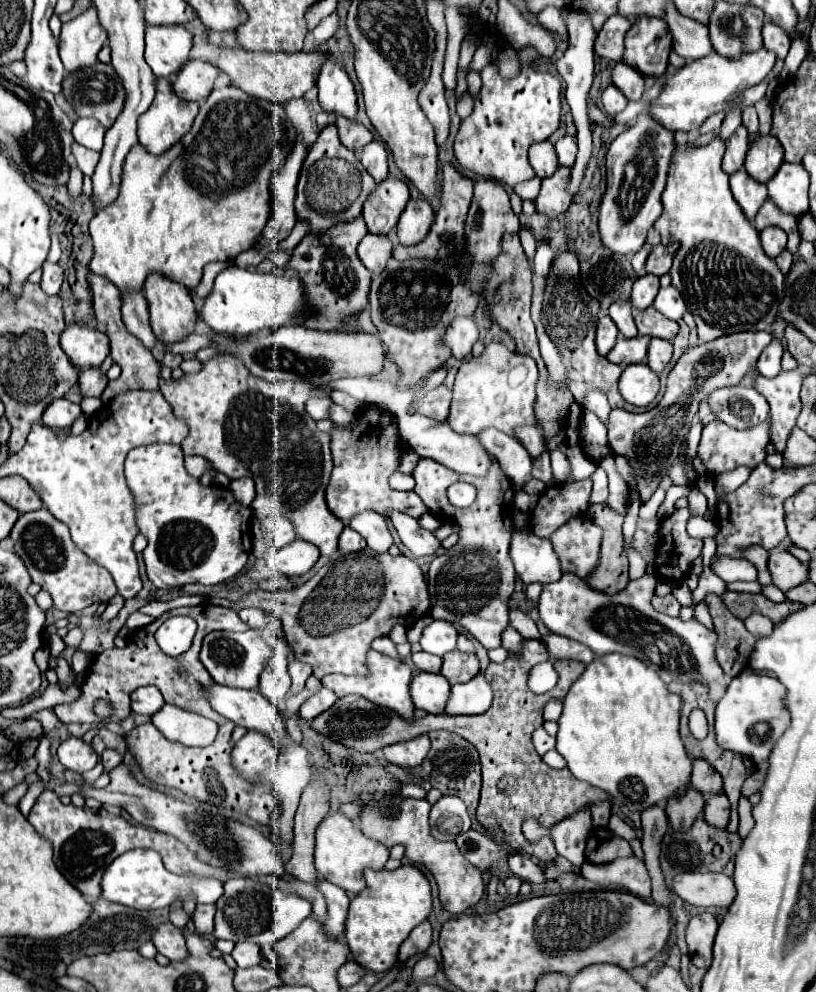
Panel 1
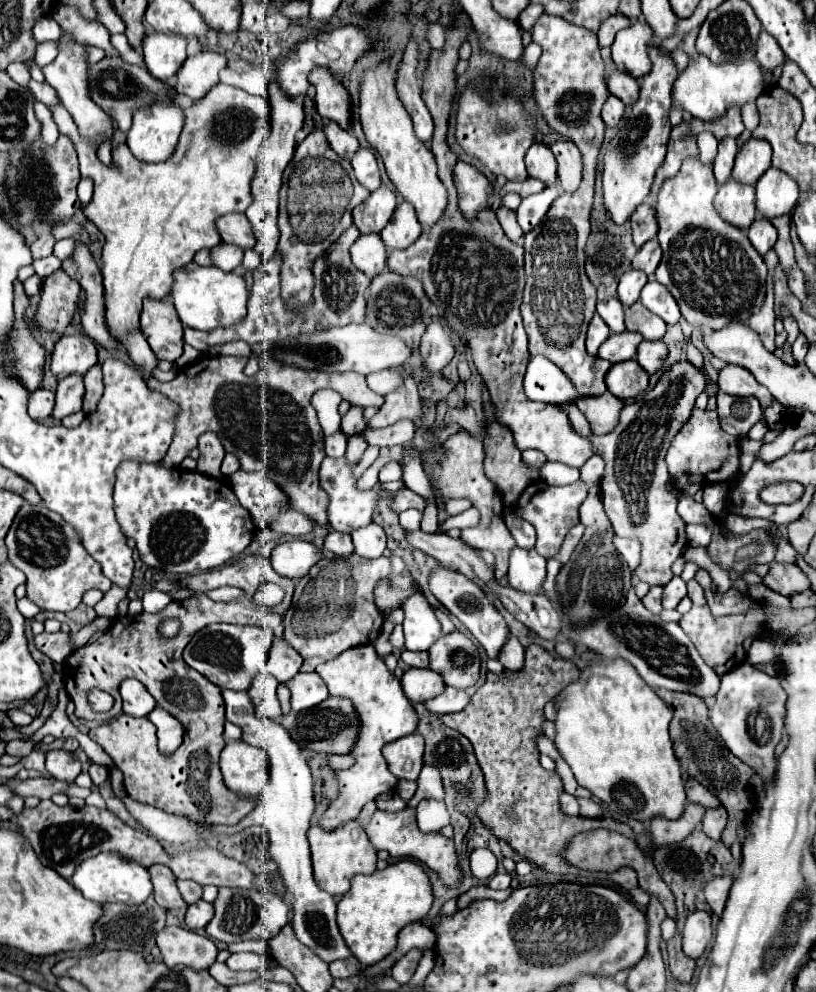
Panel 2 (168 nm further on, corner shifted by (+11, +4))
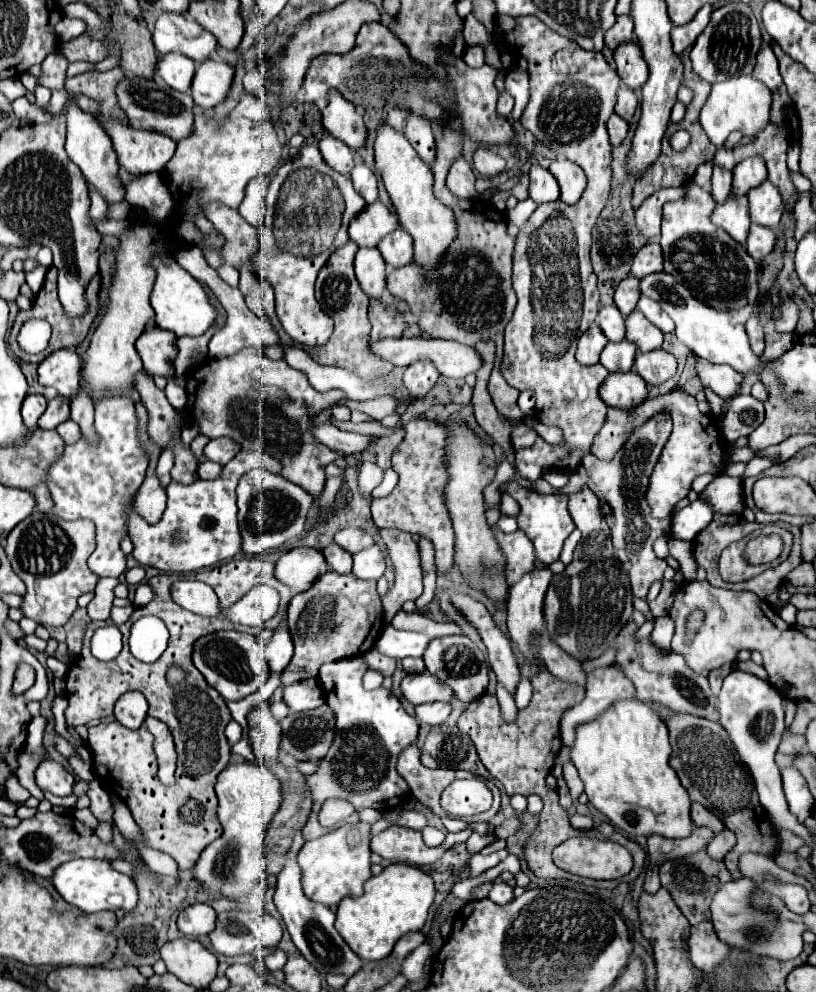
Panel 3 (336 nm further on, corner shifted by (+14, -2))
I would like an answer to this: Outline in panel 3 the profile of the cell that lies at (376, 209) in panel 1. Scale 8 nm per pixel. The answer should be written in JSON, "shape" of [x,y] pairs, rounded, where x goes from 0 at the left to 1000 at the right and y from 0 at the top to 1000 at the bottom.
{"shape":[[[461,203],[449,207],[446,213],[431,221],[426,235],[439,249],[461,249],[471,237],[480,235],[488,229],[488,219],[468,205]]]}

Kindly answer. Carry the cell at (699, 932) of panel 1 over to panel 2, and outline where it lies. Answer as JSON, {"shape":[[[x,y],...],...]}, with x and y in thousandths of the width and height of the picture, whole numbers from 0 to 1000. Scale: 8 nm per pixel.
{"shape":[[[852,918],[842,924],[837,934],[837,961],[847,967],[857,967],[866,953],[874,949],[871,922],[864,918]]]}

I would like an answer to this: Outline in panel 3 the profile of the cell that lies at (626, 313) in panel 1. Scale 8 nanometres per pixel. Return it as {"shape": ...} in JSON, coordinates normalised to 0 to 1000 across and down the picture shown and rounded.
{"shape":[[[755,307],[738,309],[735,316],[733,316],[733,326],[735,326],[735,332],[740,334],[740,338],[748,344],[755,346],[755,344],[762,344],[765,342],[765,320],[757,314]]]}

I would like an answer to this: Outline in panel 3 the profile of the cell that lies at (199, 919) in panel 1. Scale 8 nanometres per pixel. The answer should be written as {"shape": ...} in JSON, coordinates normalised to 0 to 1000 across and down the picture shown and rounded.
{"shape":[[[238,910],[221,918],[218,936],[228,945],[245,945],[260,941],[265,934],[265,918],[255,910]]]}

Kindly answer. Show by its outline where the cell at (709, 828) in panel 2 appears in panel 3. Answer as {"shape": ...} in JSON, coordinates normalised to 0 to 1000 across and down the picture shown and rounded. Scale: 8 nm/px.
{"shape":[[[887,836],[885,840],[880,840],[880,842],[870,848],[870,852],[868,852],[865,858],[868,858],[868,862],[873,862],[873,866],[887,866],[890,860],[892,860],[900,852],[902,852],[900,840],[892,838],[892,836]]]}

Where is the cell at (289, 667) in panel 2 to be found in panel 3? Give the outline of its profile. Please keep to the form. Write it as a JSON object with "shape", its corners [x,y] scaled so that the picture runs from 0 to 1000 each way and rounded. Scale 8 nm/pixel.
{"shape":[[[341,632],[333,640],[333,644],[326,648],[326,664],[331,668],[333,676],[348,676],[348,672],[355,668],[360,658],[358,642],[350,632]]]}

